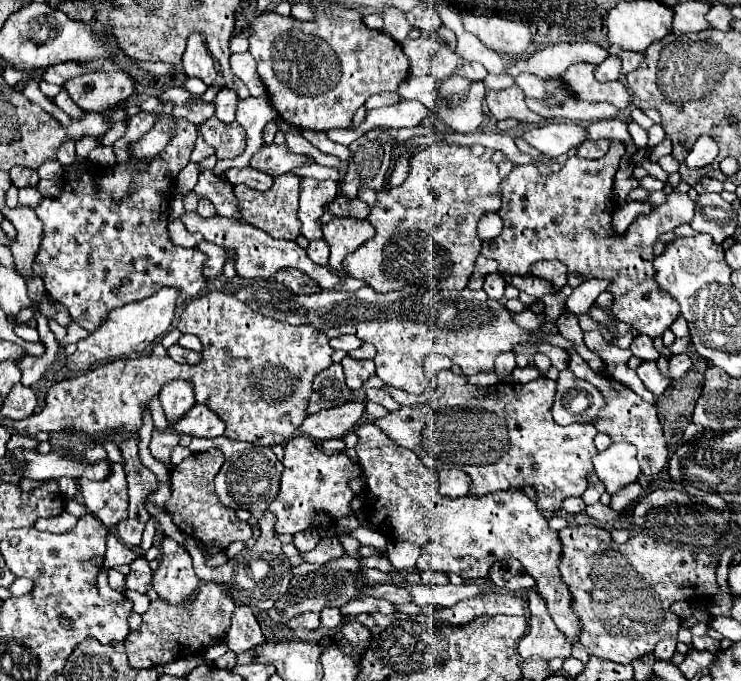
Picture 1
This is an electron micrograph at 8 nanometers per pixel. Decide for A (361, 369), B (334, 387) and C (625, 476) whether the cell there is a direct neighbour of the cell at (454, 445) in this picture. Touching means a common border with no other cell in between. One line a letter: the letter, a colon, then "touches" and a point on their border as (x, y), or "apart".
A: apart
B: apart
C: touches (592, 462)

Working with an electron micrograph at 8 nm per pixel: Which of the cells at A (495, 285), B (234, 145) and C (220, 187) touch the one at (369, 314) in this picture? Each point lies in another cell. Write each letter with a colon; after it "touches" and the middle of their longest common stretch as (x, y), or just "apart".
A: touches (489, 296)
B: apart
C: apart

